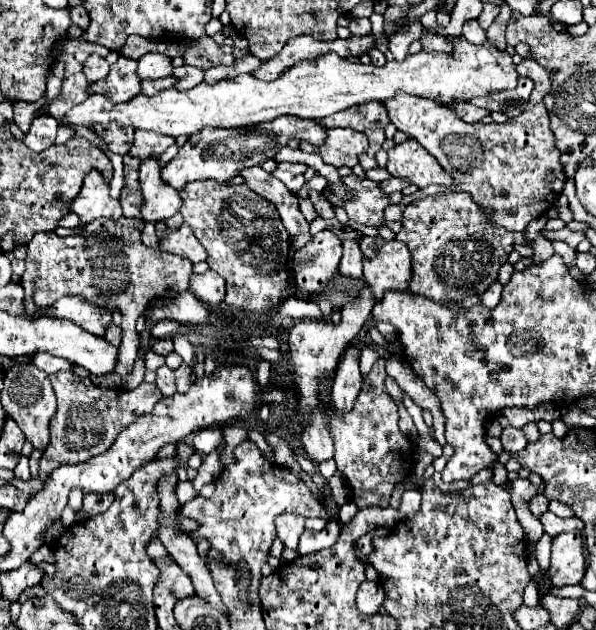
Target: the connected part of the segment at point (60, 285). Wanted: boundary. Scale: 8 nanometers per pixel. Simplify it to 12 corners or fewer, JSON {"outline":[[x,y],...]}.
{"outline":[[141,220],[27,244],[25,310],[61,296],[119,306],[115,374],[135,364],[153,298],[189,290],[191,262],[141,242]]}

